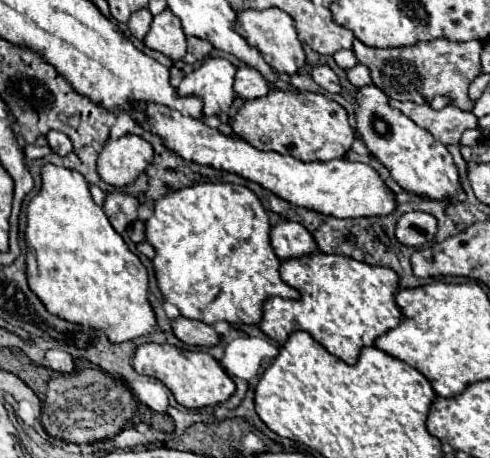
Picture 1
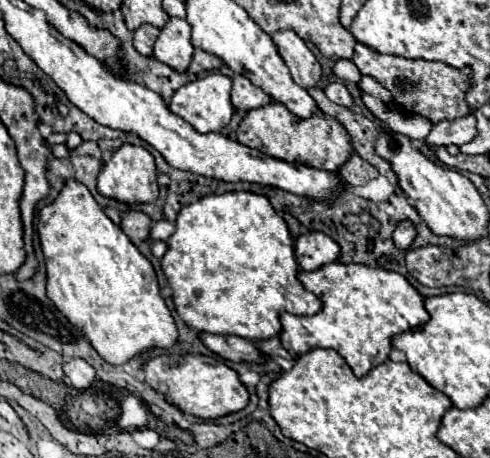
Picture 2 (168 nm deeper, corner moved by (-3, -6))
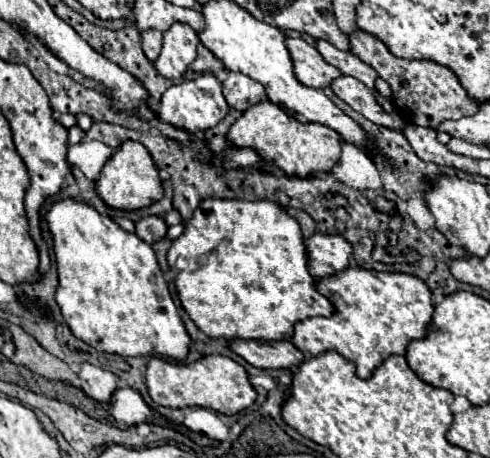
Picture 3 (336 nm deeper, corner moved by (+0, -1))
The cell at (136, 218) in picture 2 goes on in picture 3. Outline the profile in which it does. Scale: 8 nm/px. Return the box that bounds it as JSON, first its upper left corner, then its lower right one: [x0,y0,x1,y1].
[136,217,168,243]

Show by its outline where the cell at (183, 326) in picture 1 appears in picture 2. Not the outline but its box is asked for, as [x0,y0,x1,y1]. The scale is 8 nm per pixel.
[199,332,263,362]

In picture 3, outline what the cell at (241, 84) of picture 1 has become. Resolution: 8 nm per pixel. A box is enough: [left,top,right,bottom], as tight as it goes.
[222,73,268,111]

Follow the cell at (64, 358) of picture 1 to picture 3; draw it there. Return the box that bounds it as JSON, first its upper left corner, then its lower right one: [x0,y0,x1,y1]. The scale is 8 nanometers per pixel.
[78,363,120,405]

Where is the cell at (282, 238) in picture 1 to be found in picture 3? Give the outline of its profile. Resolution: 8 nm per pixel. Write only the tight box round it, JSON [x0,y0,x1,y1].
[306,233,352,277]

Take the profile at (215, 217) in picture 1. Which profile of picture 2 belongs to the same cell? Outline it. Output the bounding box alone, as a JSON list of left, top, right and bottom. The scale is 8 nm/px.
[161,192,321,340]

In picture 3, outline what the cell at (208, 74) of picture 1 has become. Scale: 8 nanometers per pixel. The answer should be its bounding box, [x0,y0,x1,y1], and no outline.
[158,73,230,133]

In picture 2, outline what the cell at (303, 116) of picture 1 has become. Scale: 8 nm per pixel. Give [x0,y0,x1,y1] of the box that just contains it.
[237,102,353,172]

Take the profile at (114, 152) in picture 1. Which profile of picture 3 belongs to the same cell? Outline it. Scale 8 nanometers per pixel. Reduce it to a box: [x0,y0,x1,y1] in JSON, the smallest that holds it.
[96,141,164,211]

